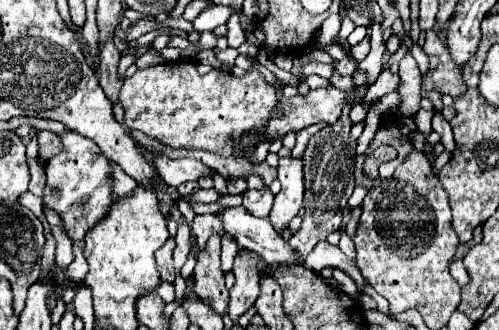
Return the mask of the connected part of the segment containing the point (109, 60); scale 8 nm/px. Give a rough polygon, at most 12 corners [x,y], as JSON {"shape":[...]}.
{"shape":[[113,37],[101,47],[97,75],[105,95],[115,103],[121,53]]}

